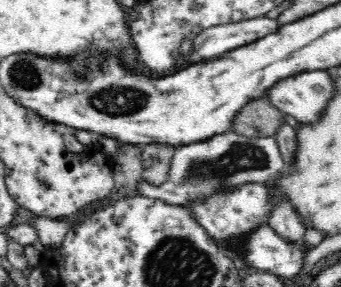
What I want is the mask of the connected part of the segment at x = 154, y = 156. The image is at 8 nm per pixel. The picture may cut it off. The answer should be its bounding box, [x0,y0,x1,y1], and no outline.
[142,146,174,187]

